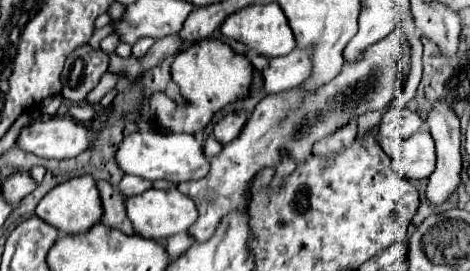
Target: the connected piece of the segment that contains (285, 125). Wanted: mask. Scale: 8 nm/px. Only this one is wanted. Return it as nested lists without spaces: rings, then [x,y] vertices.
[[[394,32],[386,40],[368,46],[358,60],[346,62],[342,72],[318,90],[308,92],[298,86],[266,96],[256,106],[254,114],[246,122],[246,130],[242,130],[238,140],[230,142],[230,146],[224,146],[222,152],[210,160],[210,174],[198,182],[182,182],[178,186],[196,202],[200,212],[198,220],[188,230],[196,242],[210,240],[222,222],[222,216],[230,212],[244,212],[244,192],[248,182],[258,170],[278,164],[282,150],[296,164],[304,164],[312,156],[314,142],[334,134],[360,114],[390,106],[392,100],[402,92],[408,76],[408,50],[408,40],[400,38],[400,32]]]

